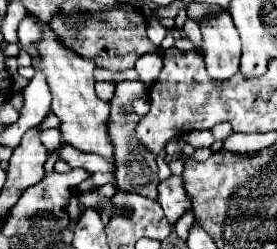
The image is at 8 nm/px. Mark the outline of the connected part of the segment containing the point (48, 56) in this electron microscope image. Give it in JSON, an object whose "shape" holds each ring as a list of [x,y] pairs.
{"shape":[[[44,25],[44,39],[38,45],[38,53],[42,57],[42,69],[46,81],[52,91],[52,111],[60,119],[62,139],[82,153],[96,153],[100,157],[112,157],[114,145],[106,131],[106,121],[110,115],[108,103],[98,99],[94,93],[94,69],[96,65],[90,59],[76,55],[74,51],[66,49],[58,37]]]}

